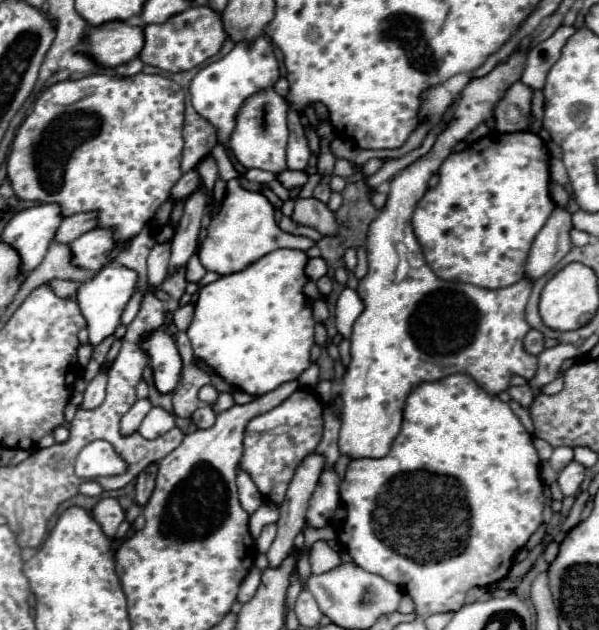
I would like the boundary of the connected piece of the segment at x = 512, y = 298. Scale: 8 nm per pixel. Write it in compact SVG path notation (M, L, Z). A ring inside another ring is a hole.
M518 50L514 52L506 62L498 64L490 76L482 76L478 80L470 80L464 90L460 92L460 100L458 106L454 108L452 116L454 120L450 122L450 126L438 136L434 148L430 150L428 156L416 160L414 164L410 164L408 168L404 168L400 174L394 176L394 180L390 182L390 198L384 206L384 210L378 214L378 218L370 224L370 232L368 232L368 242L366 242L366 252L368 252L368 274L366 278L360 280L358 284L358 294L362 298L362 302L366 304L366 310L358 316L356 324L354 324L354 332L352 332L352 362L342 378L342 428L340 428L340 438L338 438L338 448L340 454L350 456L352 460L356 458L382 458L388 454L392 440L396 438L396 434L400 432L400 424L402 424L402 410L406 404L408 394L420 386L422 382L438 382L450 374L468 374L470 378L476 380L476 384L480 388L486 388L486 392L490 394L498 394L502 390L506 390L510 386L510 378L520 374L526 380L530 380L536 374L536 364L538 358L528 354L522 346L522 340L526 336L526 332L530 330L530 326L524 320L524 308L530 296L530 288L532 282L522 278L520 282L508 286L508 288L498 288L498 290L488 290L488 288L480 288L474 284L464 284L464 282L446 282L434 276L434 272L430 270L430 266L424 262L422 256L422 248L412 232L412 224L410 224L410 216L414 212L414 204L418 204L418 200L424 196L426 188L428 188L428 180L432 174L438 172L440 164L444 162L444 158L452 152L452 148L464 140L478 124L486 122L492 116L492 108L494 104L500 100L500 96L514 84L520 80L522 70L524 70L524 62L526 62L526 52ZM402 242L408 250L408 262L410 262L410 274L408 280L420 280L420 282L394 282L394 270L398 264L398 254L396 254L396 244Z

